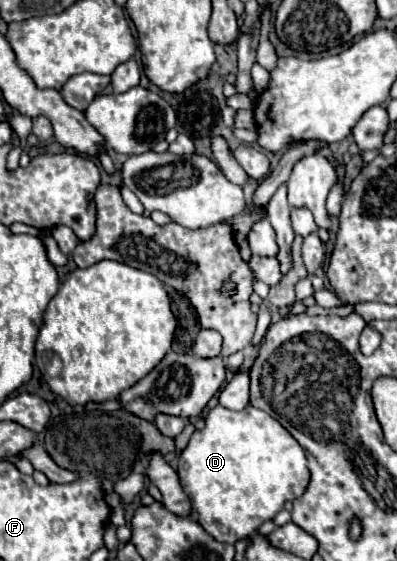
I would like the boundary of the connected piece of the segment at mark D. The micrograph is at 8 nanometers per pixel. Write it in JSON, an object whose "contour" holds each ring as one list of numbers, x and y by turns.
{"contour":[[216,405,206,415,204,431,194,431,186,449,180,453,178,477,184,493,192,501,194,519,216,541,234,545,238,539,250,537,264,521,274,519,274,515,284,507,286,501,294,501,296,497,300,497,310,481,310,471,306,467,304,449,268,413,254,409,252,405,242,411,232,411]]}

